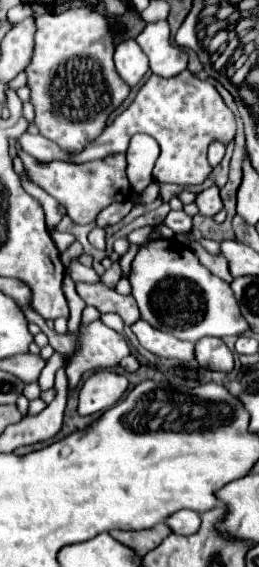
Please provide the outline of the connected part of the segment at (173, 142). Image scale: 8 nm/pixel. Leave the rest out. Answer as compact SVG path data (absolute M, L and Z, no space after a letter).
M184 70L174 78L162 78L152 74L146 80L146 84L138 90L136 100L110 126L104 128L98 140L90 142L90 146L86 146L86 150L78 154L70 154L62 150L56 142L50 142L40 134L34 136L24 132L18 138L18 142L24 152L28 152L40 162L52 162L52 160L92 162L112 154L126 152L130 136L138 132L150 134L160 144L160 156L152 171L156 182L182 184L182 186L199 185L208 178L212 169L207 160L208 144L212 140L222 140L224 144L228 144L236 132L236 118L232 110L224 104L218 90L208 80L200 80L190 70Z

